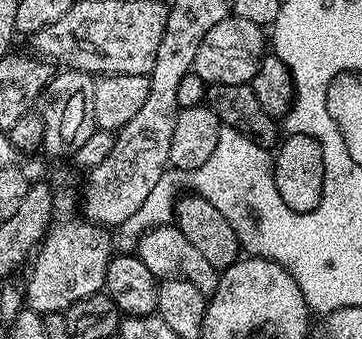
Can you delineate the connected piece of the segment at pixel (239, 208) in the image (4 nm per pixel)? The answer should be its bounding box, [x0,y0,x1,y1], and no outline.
[118,128,291,255]

